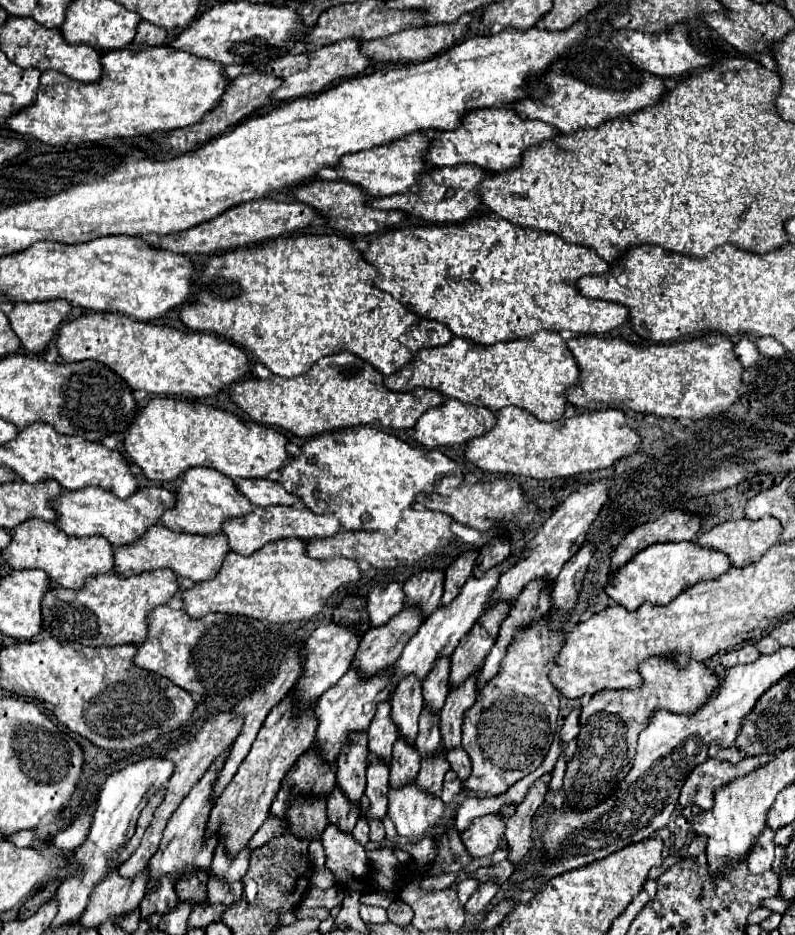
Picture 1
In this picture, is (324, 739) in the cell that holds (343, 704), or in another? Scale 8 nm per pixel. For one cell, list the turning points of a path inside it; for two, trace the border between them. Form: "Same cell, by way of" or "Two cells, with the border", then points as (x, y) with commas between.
Same cell, by way of (328, 724)

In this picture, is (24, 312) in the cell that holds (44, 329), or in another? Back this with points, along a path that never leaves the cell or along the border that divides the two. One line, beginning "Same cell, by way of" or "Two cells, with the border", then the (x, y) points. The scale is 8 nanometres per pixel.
Same cell, by way of (35, 319)

